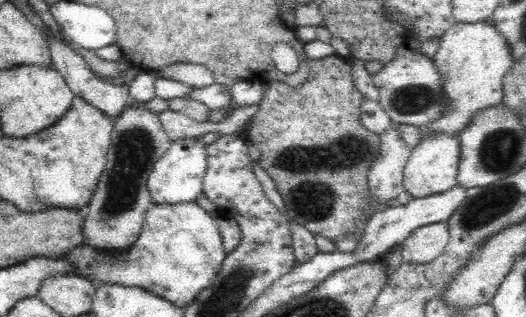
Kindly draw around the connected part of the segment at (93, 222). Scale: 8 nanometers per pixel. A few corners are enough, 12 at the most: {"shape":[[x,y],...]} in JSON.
{"shape":[[127,104],[88,200],[83,244],[126,250],[170,144],[160,114]]}

